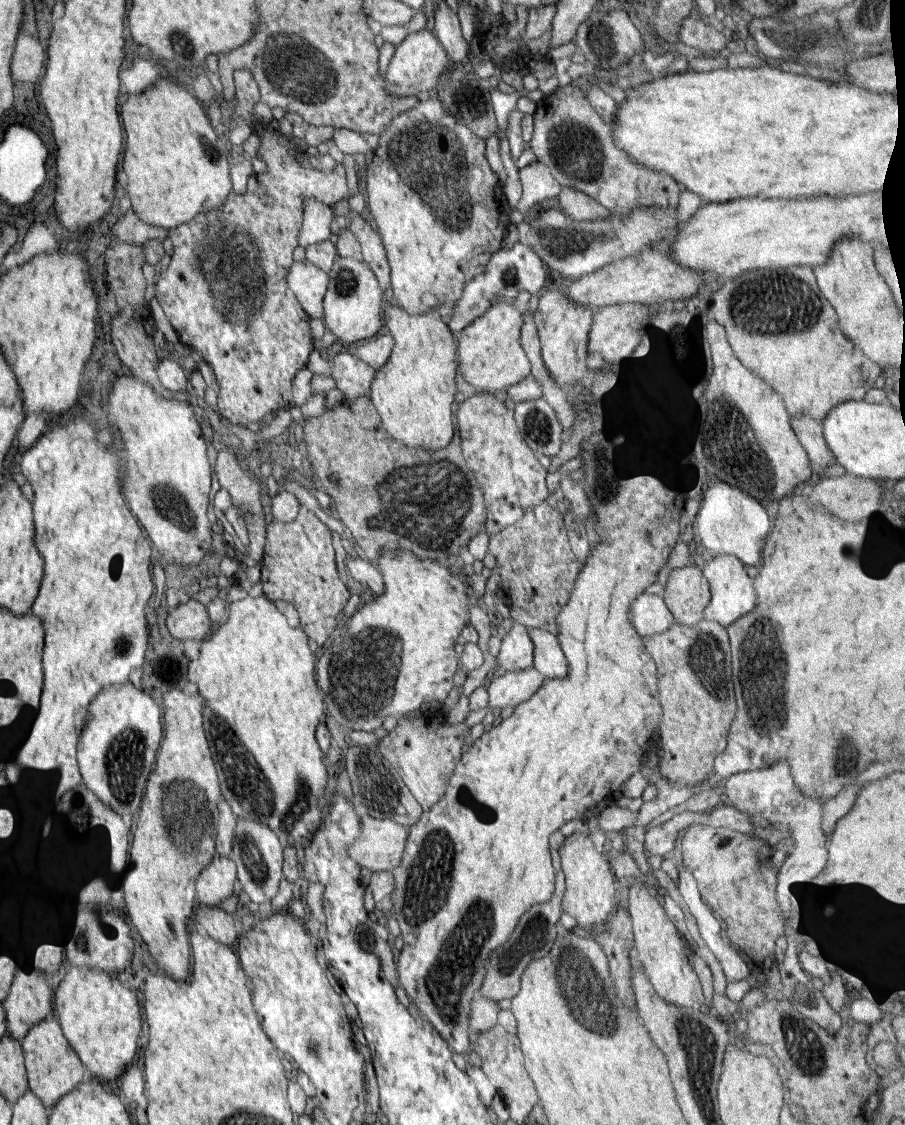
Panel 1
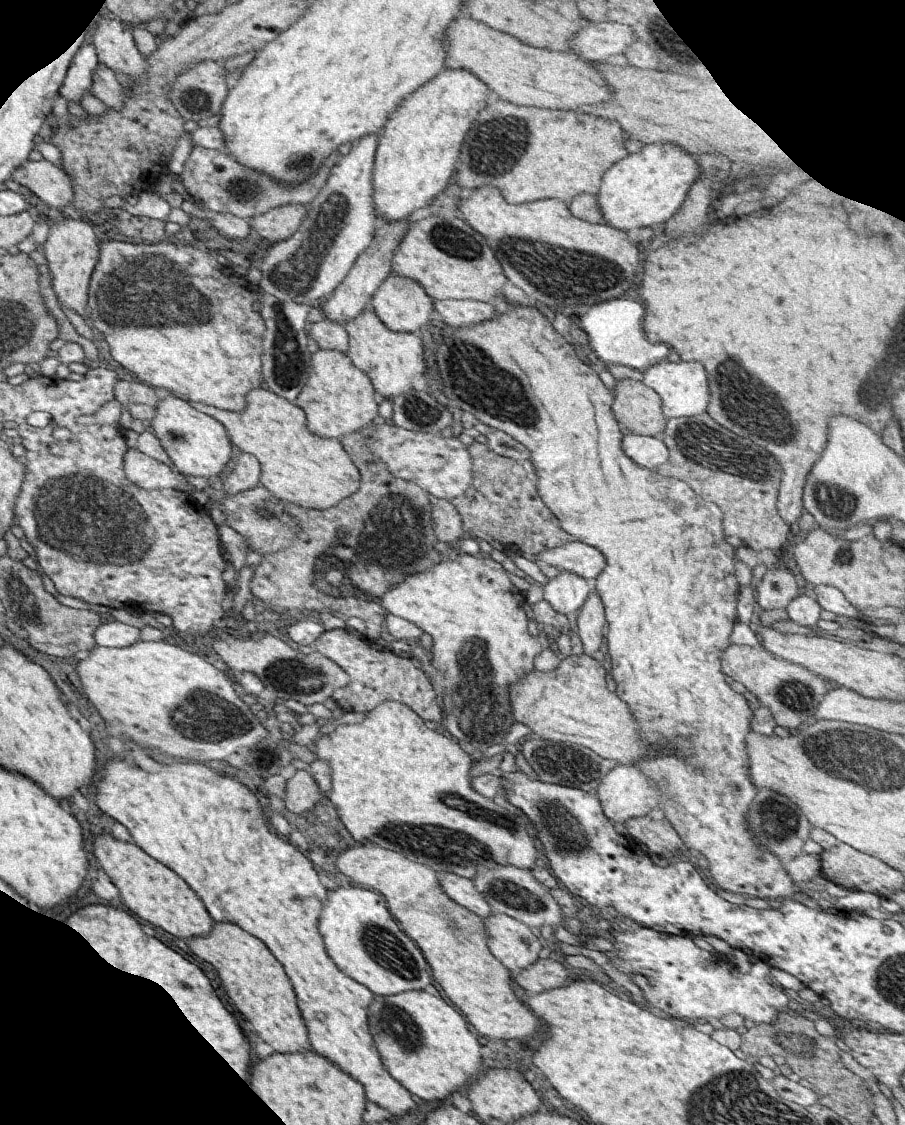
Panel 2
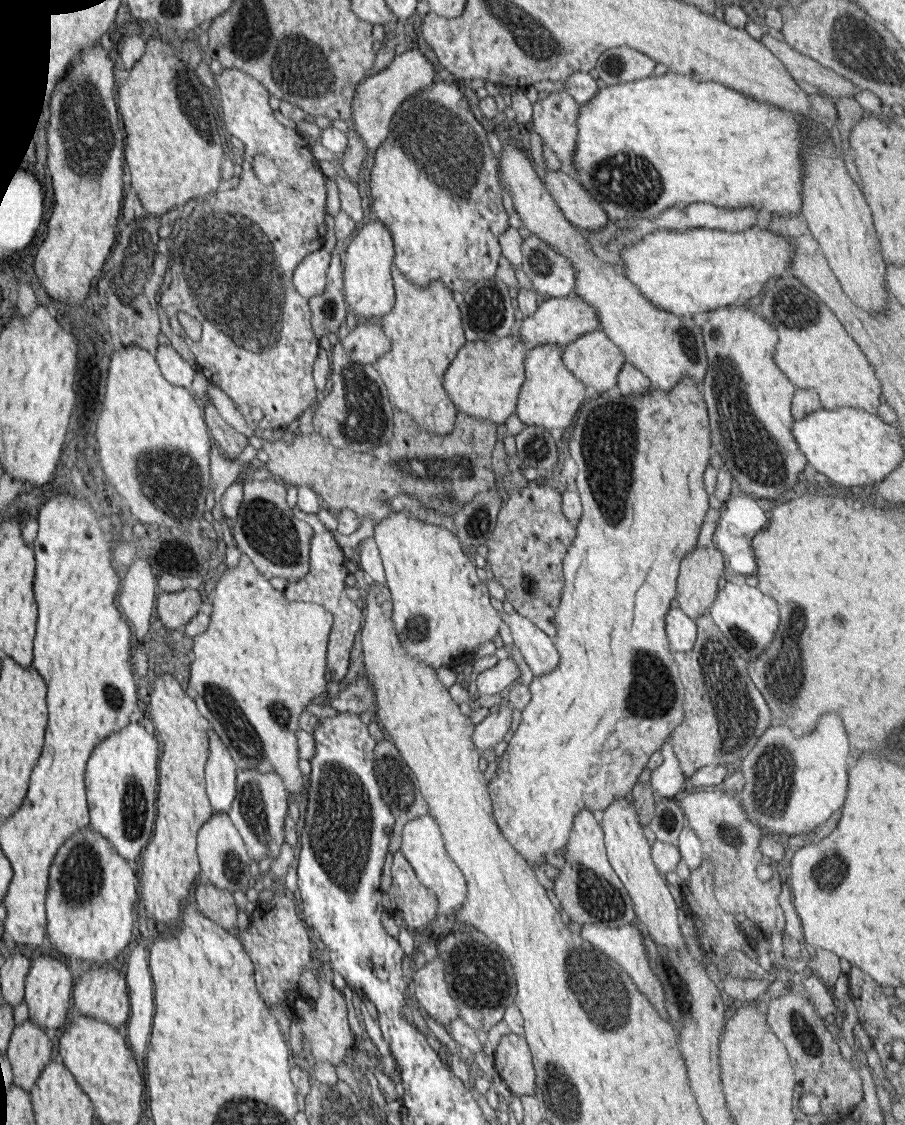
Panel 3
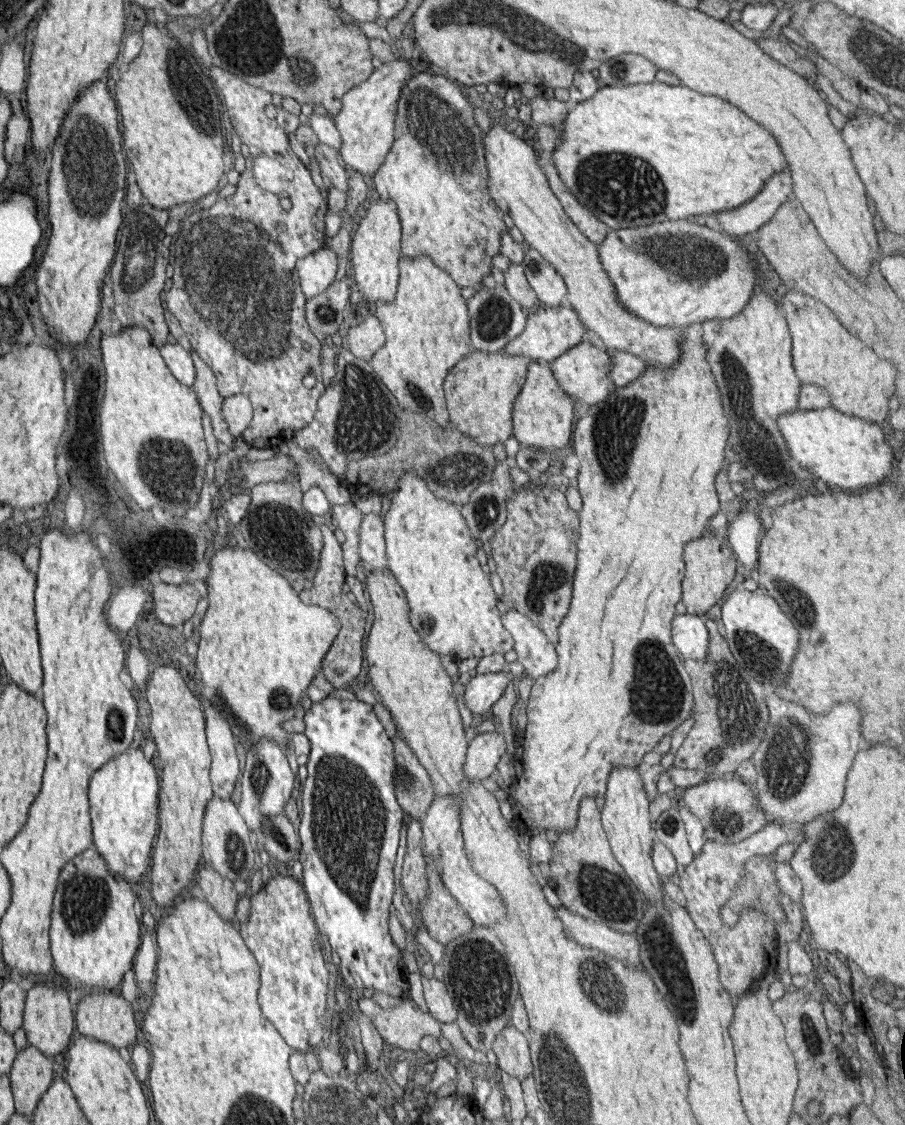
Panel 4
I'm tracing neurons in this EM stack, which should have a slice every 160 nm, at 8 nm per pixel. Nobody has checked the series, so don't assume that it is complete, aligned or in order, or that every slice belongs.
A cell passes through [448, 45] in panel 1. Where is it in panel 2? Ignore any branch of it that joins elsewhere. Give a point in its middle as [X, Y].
[46, 180]

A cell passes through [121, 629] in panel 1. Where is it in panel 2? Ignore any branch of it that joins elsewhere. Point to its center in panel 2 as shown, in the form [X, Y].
[210, 830]

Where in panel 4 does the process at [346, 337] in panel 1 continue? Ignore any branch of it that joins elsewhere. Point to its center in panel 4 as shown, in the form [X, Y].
[377, 249]

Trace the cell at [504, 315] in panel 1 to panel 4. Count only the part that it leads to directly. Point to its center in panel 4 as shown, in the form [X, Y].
[480, 394]

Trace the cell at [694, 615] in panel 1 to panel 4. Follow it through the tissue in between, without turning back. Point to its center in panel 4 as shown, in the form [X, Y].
[710, 563]

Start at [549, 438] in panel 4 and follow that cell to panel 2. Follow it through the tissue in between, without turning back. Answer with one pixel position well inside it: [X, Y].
[393, 360]

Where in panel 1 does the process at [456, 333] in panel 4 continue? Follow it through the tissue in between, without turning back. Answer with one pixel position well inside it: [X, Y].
[415, 393]

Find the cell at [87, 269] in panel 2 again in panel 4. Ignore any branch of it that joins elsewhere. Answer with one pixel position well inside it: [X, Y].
[366, 119]

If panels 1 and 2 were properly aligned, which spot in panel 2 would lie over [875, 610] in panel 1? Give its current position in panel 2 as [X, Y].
[779, 291]

